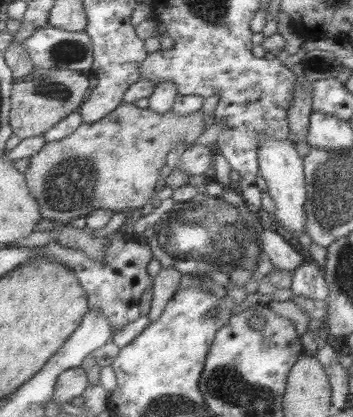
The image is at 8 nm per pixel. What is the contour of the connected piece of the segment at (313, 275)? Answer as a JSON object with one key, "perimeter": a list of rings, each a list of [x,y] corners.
{"perimeter":[[[311,260],[296,267],[291,279],[291,290],[294,294],[304,295],[322,304],[330,295],[328,284],[324,279],[323,270]]]}

